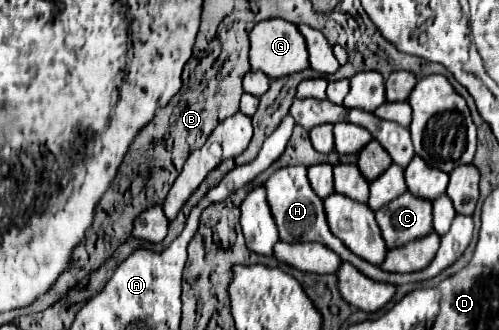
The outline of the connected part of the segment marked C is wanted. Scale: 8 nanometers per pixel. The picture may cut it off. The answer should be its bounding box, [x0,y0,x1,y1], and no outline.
[376,193,432,249]

